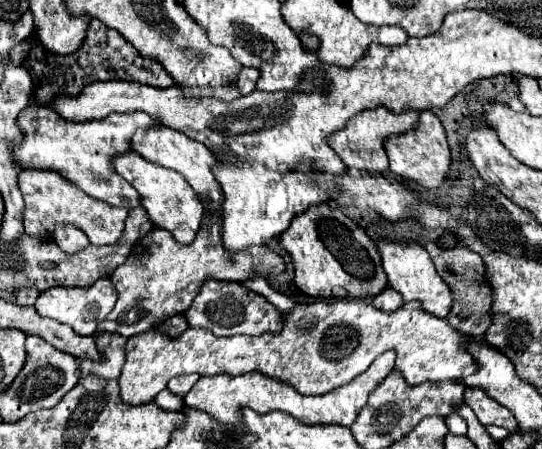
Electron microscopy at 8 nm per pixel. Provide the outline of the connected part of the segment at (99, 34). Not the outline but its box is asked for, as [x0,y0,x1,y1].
[23,19,175,105]

